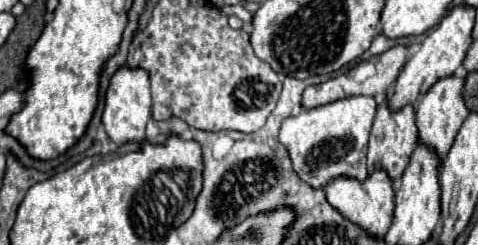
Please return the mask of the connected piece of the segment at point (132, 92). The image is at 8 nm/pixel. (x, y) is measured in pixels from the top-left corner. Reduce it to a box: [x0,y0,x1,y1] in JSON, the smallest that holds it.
[103,67,151,145]

